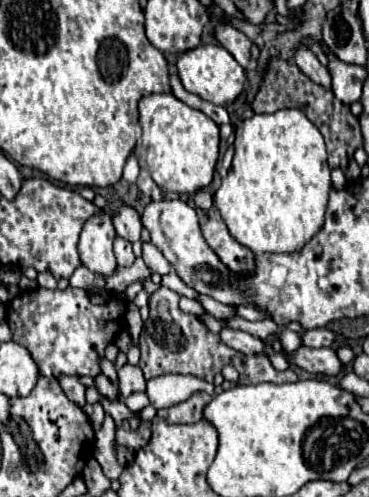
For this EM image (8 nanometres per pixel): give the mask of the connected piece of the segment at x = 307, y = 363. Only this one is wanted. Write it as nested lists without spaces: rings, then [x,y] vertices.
[[[275,338],[271,342],[271,346],[273,346],[275,352],[283,352],[293,366],[299,366],[305,372],[315,374],[315,376],[335,376],[343,368],[341,362],[339,362],[339,358],[335,356],[335,352],[331,348],[309,348],[309,346],[301,346],[295,352],[285,352],[279,338]]]

